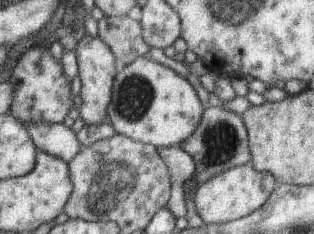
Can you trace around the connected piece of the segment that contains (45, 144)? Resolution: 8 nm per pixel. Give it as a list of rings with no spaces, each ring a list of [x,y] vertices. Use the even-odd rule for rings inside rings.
[[[24,123],[41,151],[70,162],[82,147],[70,124]]]

